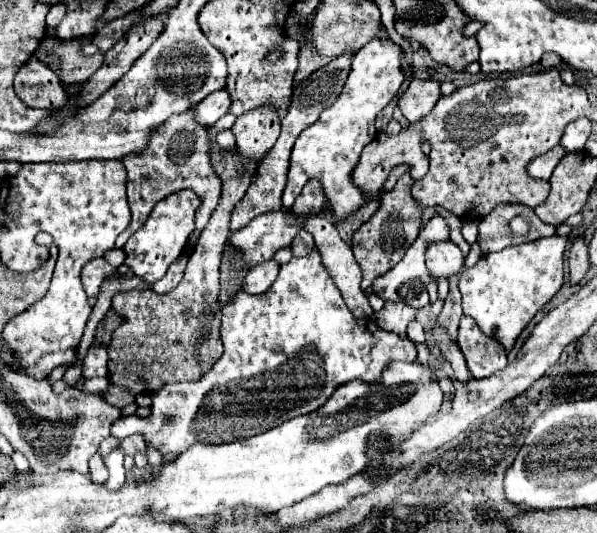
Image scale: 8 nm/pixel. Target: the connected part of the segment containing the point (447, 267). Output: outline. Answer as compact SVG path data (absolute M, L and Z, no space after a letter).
M444 241L444 243L428 243L426 251L426 267L430 273L438 277L450 277L456 271L460 271L464 265L462 251L454 241Z

